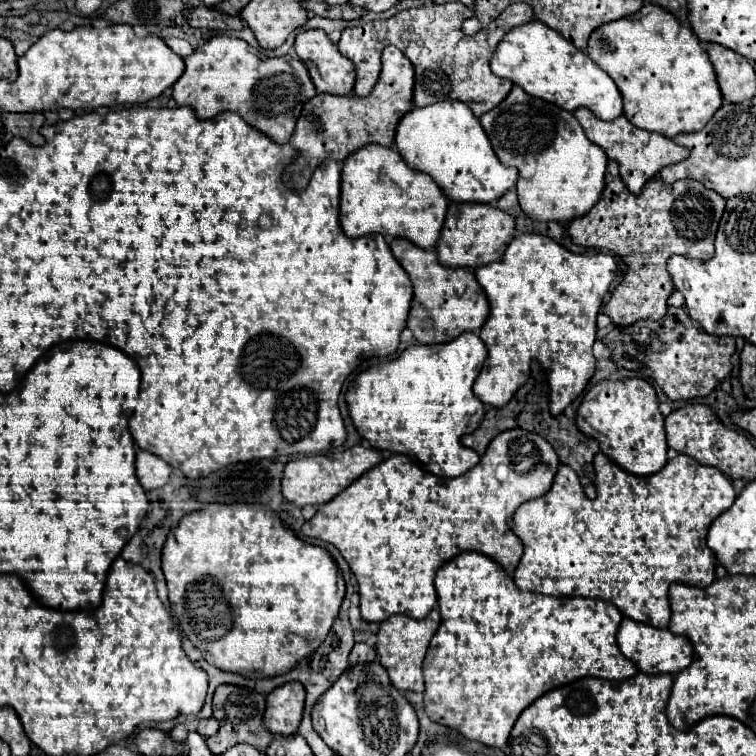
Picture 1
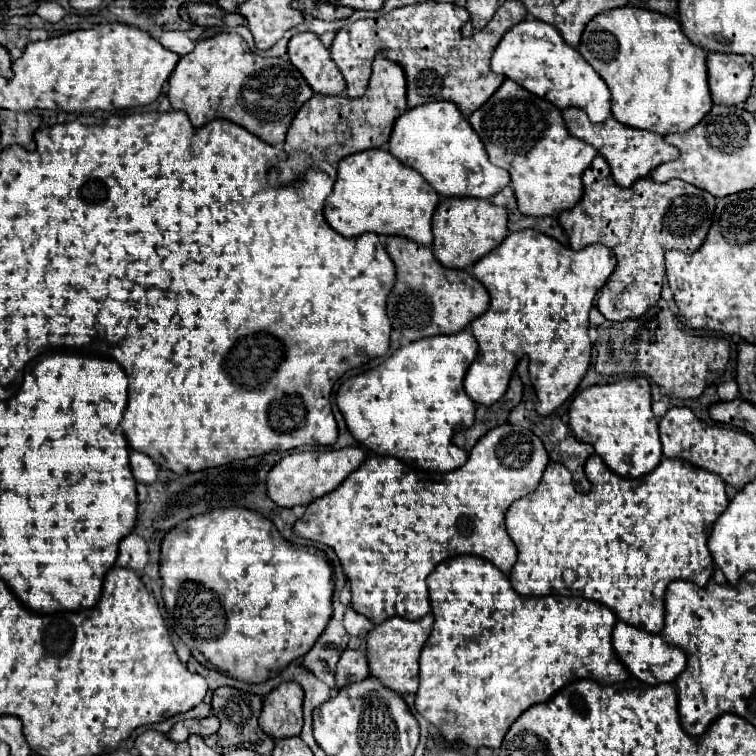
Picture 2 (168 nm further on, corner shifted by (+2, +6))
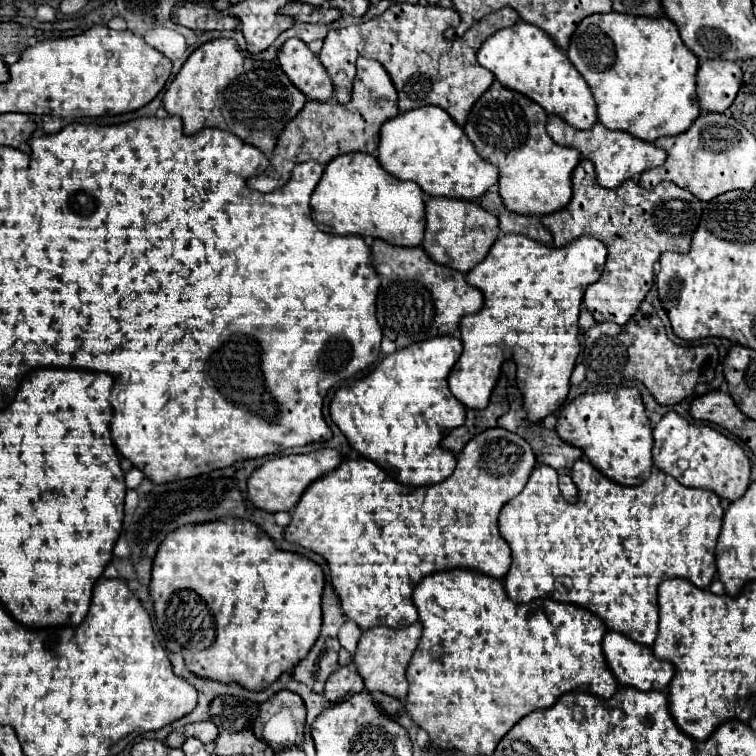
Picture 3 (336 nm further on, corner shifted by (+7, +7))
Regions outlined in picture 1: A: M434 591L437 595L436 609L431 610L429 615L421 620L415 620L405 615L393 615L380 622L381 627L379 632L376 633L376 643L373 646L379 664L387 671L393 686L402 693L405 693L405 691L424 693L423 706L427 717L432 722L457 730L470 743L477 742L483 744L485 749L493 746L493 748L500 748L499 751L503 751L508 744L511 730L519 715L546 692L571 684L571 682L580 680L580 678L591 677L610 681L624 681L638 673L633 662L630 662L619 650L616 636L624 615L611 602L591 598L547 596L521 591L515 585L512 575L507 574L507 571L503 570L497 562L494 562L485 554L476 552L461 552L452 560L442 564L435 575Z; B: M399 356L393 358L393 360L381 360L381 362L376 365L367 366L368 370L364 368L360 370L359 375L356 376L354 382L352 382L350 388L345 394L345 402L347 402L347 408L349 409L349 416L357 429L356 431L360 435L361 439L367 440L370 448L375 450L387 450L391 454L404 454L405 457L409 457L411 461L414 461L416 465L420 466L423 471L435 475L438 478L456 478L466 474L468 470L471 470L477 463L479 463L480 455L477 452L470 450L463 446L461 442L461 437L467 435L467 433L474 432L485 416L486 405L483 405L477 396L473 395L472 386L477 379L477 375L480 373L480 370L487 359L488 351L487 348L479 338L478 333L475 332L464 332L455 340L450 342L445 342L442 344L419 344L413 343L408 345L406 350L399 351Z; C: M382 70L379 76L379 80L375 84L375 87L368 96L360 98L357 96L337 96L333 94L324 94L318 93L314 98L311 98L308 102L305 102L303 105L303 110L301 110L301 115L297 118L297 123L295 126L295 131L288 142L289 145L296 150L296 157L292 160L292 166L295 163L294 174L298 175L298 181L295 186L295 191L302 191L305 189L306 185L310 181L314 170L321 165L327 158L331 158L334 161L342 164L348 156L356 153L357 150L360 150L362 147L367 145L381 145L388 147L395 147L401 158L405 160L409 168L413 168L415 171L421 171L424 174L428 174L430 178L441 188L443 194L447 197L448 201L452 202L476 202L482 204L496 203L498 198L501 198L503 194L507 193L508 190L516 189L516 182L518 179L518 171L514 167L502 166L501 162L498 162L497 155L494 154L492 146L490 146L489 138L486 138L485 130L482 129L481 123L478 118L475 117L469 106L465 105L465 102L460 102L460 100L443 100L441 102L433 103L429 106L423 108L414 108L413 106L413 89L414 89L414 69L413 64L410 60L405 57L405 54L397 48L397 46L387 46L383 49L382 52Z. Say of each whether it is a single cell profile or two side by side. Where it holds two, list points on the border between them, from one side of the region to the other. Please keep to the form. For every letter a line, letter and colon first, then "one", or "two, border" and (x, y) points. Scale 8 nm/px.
A: two, border (437, 607), (440, 613), (440, 622), (429, 640), (421, 664), (424, 692)
B: one
C: two, border (413, 108), (396, 125), (394, 146)

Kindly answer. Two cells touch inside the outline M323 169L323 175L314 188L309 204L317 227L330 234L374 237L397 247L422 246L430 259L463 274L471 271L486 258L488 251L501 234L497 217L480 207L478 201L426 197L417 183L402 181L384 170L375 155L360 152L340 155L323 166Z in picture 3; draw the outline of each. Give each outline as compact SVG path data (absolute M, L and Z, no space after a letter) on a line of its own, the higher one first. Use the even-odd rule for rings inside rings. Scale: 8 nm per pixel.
M360 152L335 157L323 169L309 202L319 229L340 236L383 239L397 247L421 246L426 228L426 196L417 183L394 177L384 170L375 155Z
M426 197L423 243L424 251L439 265L451 267L460 273L468 273L483 259L501 234L499 221L493 213L480 207L478 201L451 199L447 197Z

